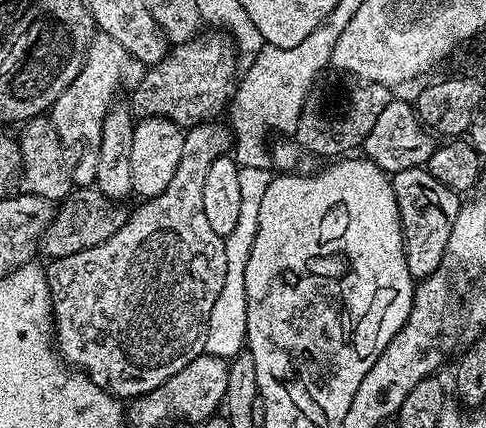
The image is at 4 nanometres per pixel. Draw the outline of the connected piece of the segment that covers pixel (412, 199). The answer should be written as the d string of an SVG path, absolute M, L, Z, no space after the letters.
M417 167L403 169L390 177L400 212L406 267L414 279L426 279L438 271L448 246L446 238L452 230L452 218L456 216L462 204L458 193L440 182L437 185L420 185L420 177L426 174L428 172L424 167Z

